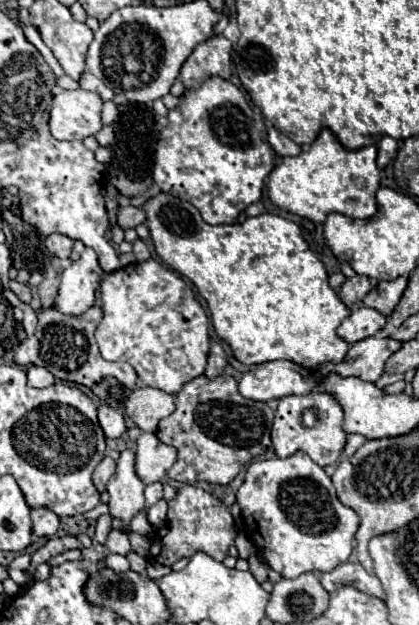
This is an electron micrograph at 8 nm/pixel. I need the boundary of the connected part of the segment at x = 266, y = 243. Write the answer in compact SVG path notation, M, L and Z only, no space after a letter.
M159 193L145 201L143 213L157 257L173 271L193 281L197 291L207 301L215 333L231 347L237 361L245 365L257 365L275 359L289 359L297 365L313 369L327 361L343 361L349 351L349 343L345 343L335 329L345 317L349 317L349 309L329 287L329 275L323 263L305 243L299 225L273 213L247 217L243 223L209 225L201 219L199 211L191 203L169 193Z

